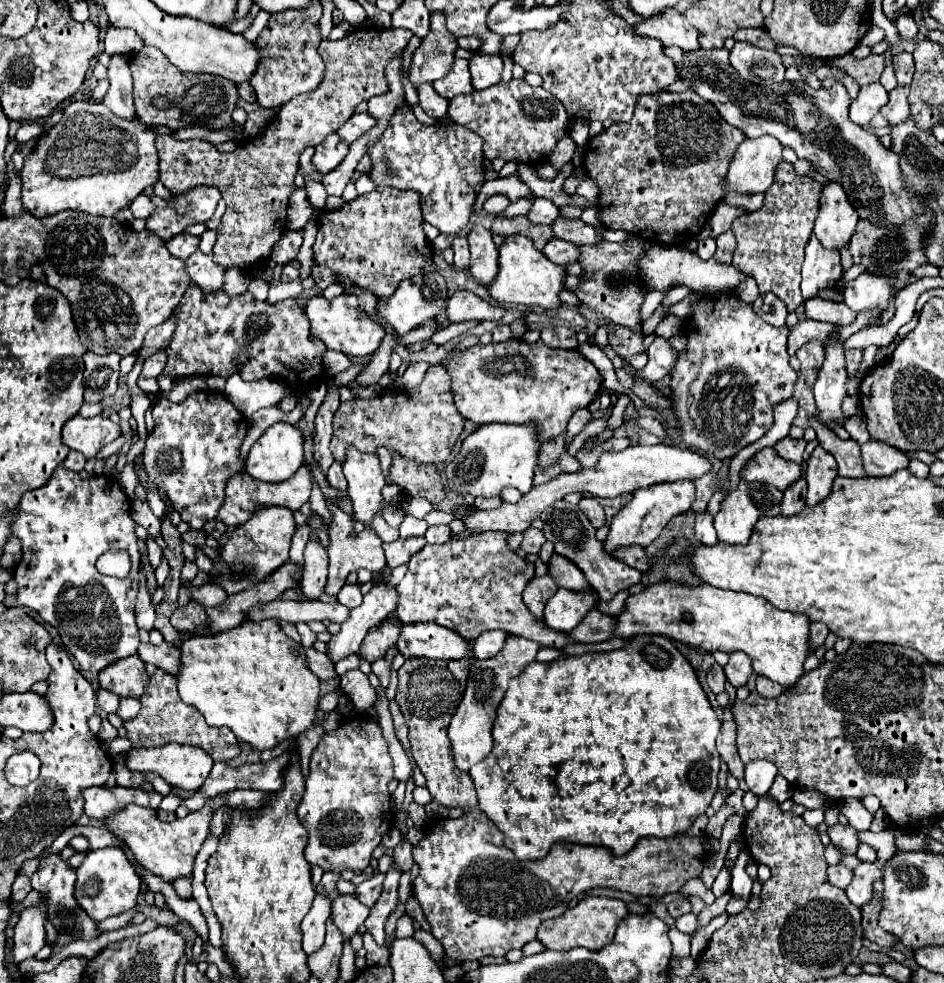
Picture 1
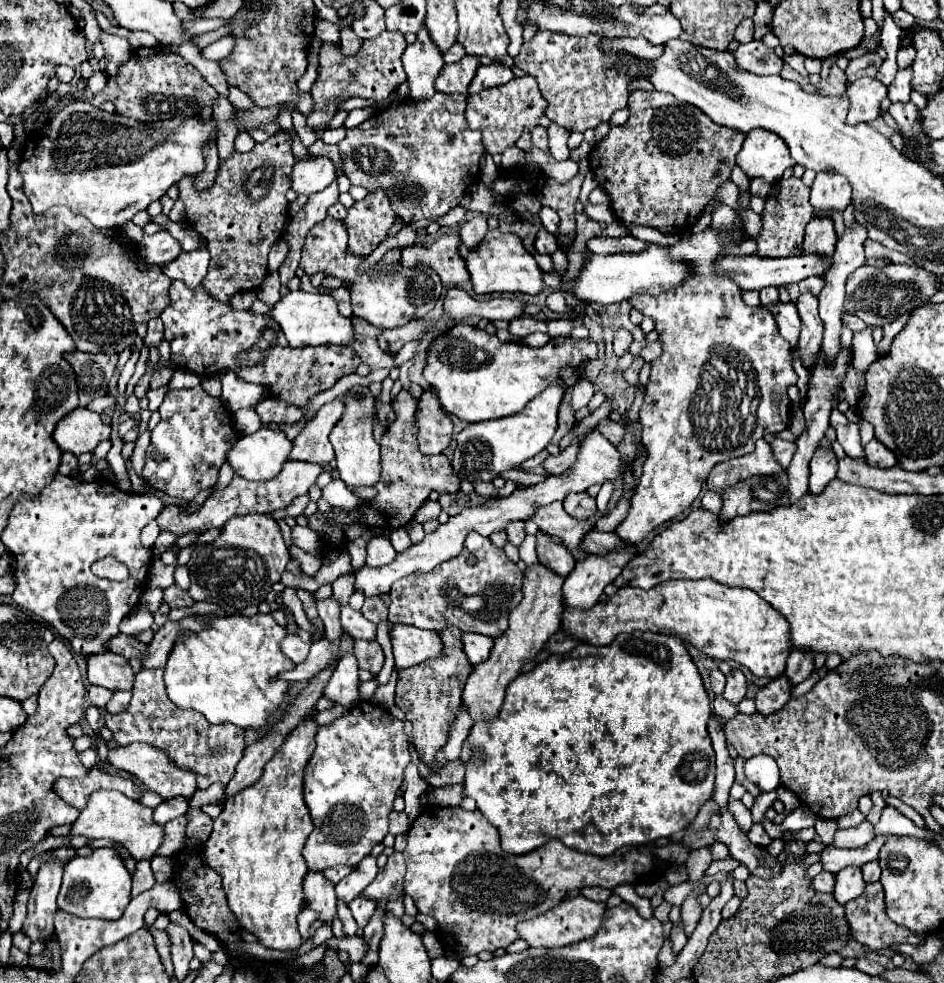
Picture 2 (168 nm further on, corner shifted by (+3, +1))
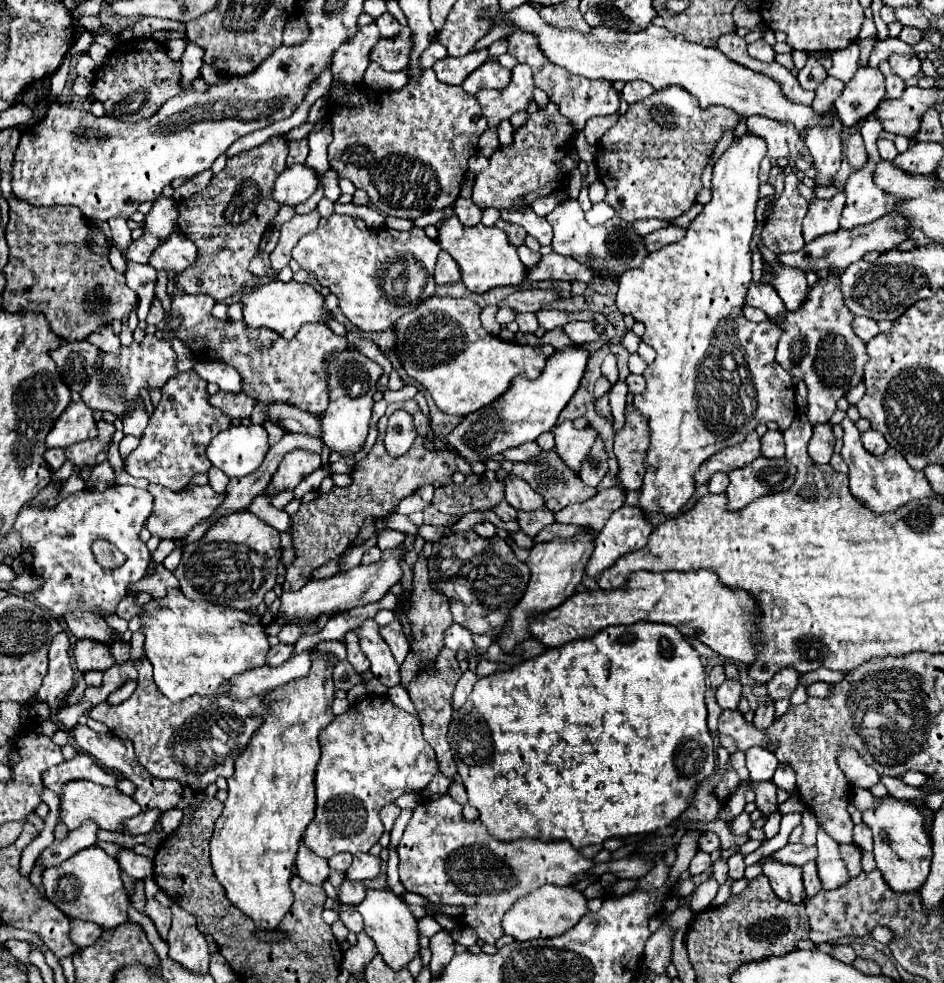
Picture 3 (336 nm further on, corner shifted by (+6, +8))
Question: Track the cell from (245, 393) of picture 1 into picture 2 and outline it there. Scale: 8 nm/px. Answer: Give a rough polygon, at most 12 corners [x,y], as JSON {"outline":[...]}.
{"outline":[[224,371],[224,407],[236,413],[254,407],[268,393],[262,385],[244,383]]}

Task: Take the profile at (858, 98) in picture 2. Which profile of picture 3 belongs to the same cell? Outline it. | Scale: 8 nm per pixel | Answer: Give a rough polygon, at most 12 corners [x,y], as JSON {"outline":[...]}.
{"outline":[[859,68],[835,108],[845,126],[885,98],[879,68]]}

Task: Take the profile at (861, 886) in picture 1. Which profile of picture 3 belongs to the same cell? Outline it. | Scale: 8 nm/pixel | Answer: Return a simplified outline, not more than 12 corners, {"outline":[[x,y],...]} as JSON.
{"outline":[[817,832],[817,872],[823,890],[849,880],[839,844]]}

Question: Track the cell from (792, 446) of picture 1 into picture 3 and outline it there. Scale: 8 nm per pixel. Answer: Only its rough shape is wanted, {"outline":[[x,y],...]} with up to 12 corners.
{"outline":[[767,430],[761,438],[761,456],[785,456],[779,430]]}

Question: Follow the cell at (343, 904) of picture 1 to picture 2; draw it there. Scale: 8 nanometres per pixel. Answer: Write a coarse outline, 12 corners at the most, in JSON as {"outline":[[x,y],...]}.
{"outline":[[366,857],[336,885],[336,897],[352,903],[376,877]]}

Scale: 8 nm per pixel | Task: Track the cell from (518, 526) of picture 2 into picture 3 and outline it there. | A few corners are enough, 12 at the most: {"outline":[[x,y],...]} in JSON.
{"outline":[[505,500],[493,508],[503,522],[515,520],[517,510]]}

